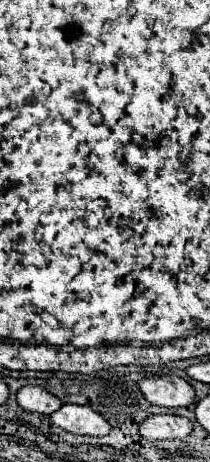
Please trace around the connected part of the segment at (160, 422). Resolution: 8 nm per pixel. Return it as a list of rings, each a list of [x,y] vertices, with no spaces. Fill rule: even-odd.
[[[151,415],[139,425],[139,433],[149,441],[183,439],[191,433],[191,429],[191,421],[177,415]]]

